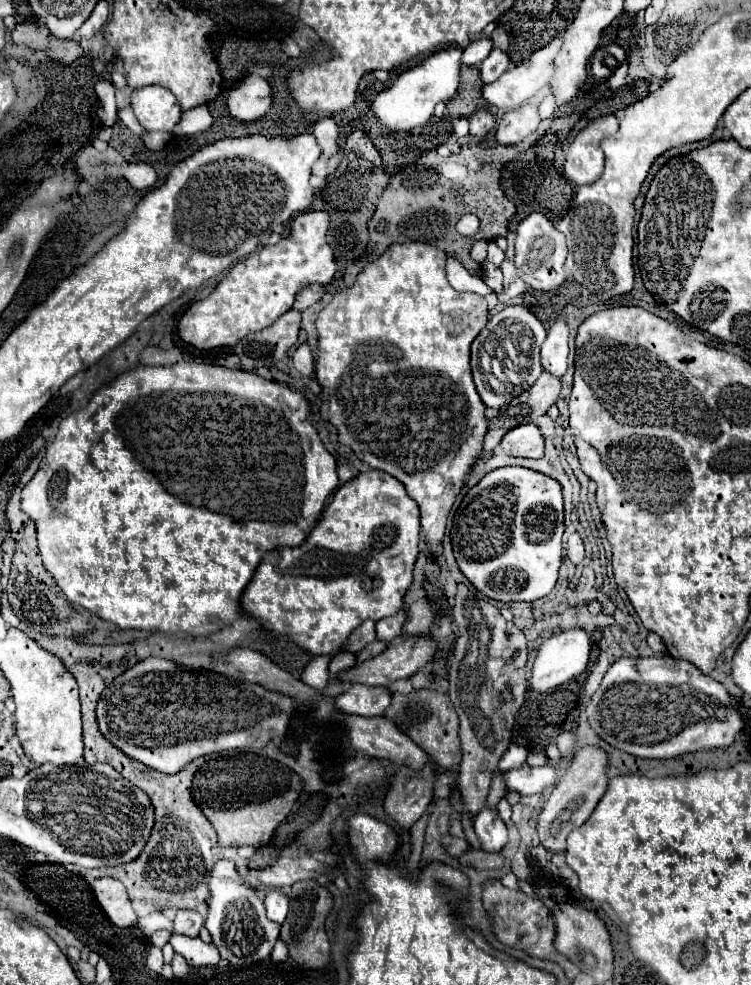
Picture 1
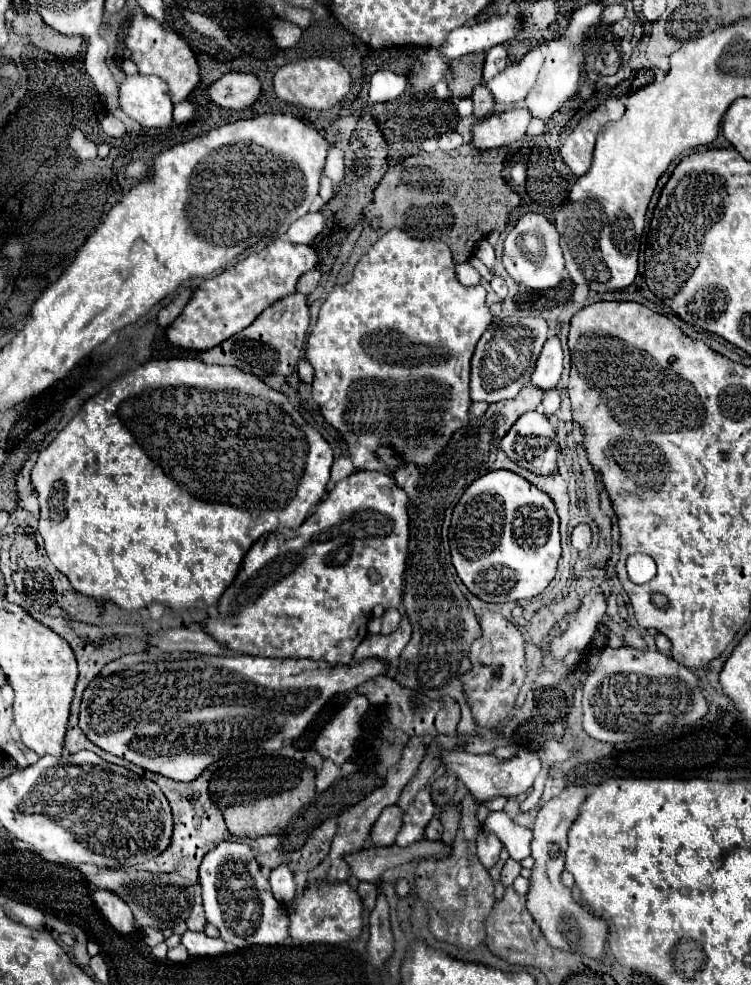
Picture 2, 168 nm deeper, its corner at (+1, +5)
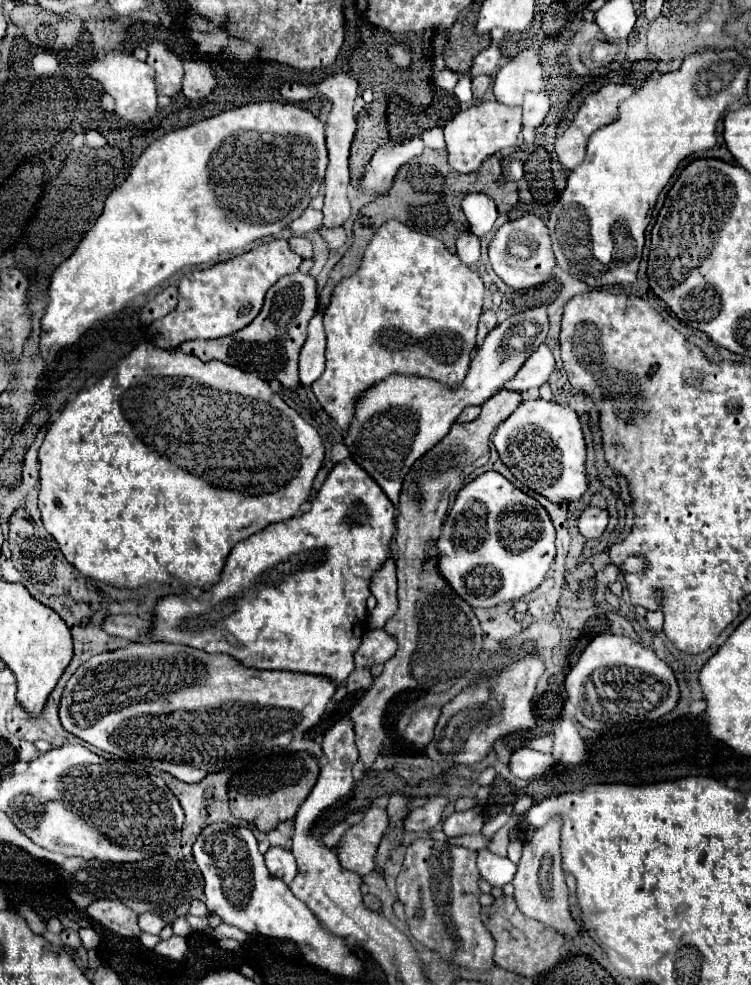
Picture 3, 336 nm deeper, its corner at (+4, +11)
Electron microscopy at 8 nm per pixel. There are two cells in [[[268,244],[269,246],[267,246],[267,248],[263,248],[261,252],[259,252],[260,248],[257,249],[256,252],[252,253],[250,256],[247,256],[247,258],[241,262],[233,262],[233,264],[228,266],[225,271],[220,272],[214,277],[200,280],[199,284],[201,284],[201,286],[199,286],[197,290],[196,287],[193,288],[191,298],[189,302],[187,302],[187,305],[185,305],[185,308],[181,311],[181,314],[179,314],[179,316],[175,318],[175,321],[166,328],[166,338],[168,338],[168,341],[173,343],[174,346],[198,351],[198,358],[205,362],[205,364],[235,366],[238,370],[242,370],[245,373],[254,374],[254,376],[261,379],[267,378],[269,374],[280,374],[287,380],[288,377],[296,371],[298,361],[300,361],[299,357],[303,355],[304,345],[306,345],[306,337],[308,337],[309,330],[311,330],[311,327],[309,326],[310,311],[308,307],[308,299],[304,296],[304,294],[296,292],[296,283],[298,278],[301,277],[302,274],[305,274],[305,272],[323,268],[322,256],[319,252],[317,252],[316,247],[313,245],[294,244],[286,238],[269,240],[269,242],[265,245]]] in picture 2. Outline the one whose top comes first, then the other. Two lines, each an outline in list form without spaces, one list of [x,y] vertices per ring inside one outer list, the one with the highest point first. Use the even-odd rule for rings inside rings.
[[[286,238],[269,240],[265,245],[268,244],[261,252],[257,249],[214,277],[200,280],[201,286],[193,288],[181,314],[166,328],[168,341],[198,353],[215,348],[253,324],[266,308],[296,293],[296,283],[302,274],[323,268],[322,256],[313,245],[294,244]]]
[[[290,294],[284,300],[266,308],[253,324],[231,336],[229,340],[198,353],[198,358],[209,365],[235,366],[238,370],[254,374],[261,379],[267,378],[269,374],[280,374],[287,380],[296,371],[299,357],[303,355],[306,345],[306,337],[311,330],[308,306],[308,299],[304,294]]]

